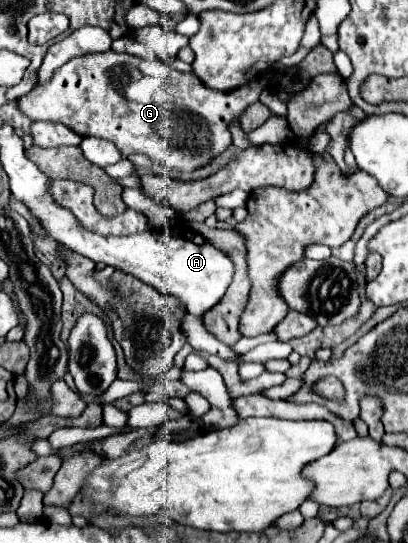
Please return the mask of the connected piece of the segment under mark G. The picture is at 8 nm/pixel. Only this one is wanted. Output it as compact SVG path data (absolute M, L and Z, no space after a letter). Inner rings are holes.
M109 50L69 60L53 74L47 84L33 88L17 102L23 114L33 120L59 122L79 136L97 136L111 140L119 148L123 158L129 158L131 154L145 154L147 158L151 158L151 162L159 162L169 170L193 172L209 164L215 156L223 154L231 146L231 124L239 120L247 106L259 100L259 94L265 86L267 80L255 80L233 92L215 92L203 86L203 82L193 72L179 72L161 60L145 60L133 54L119 54ZM139 80L153 80L153 84L149 84L149 88L139 88Z

